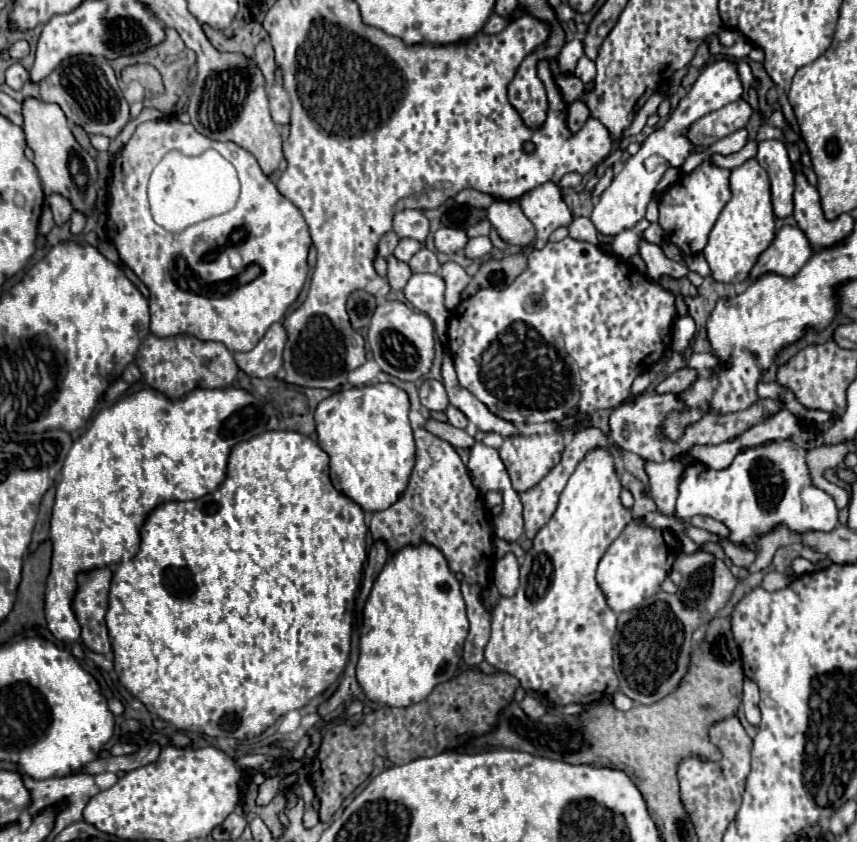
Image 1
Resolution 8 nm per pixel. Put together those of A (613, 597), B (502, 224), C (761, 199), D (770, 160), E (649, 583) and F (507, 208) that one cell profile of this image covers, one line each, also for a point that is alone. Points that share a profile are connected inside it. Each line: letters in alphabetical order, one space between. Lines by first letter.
A E
B F
C
D

